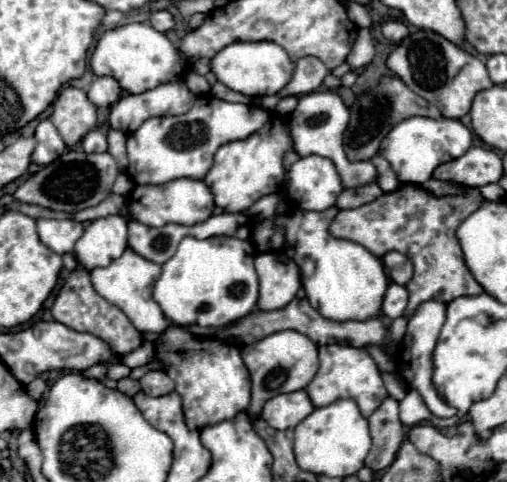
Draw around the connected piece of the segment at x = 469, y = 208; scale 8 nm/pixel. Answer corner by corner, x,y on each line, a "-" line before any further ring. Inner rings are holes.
404,184
396,192
382,194
378,200
364,204
356,210
340,210
338,216
330,224
330,232
336,238
352,240
362,244
366,250
376,254
378,258
390,250
398,250
402,254
412,256
414,276
408,282
408,308
406,316
418,308
420,302
426,300
442,300
452,302
460,296
478,296
482,294
482,286
474,280
470,270
464,264
460,244
454,236
458,224
468,218
482,202
482,196
476,188
468,188
466,196
442,196
436,198
428,194
422,186

